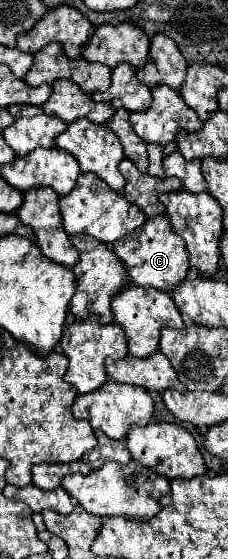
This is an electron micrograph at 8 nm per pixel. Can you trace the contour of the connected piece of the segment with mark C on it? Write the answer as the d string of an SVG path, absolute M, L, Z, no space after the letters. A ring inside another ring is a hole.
M156 215L148 219L140 229L136 229L136 233L130 233L128 237L116 241L114 251L124 263L128 279L134 285L144 285L144 287L148 285L160 291L172 291L188 275L190 265L188 265L188 251L184 239L178 233L174 233L166 215Z

